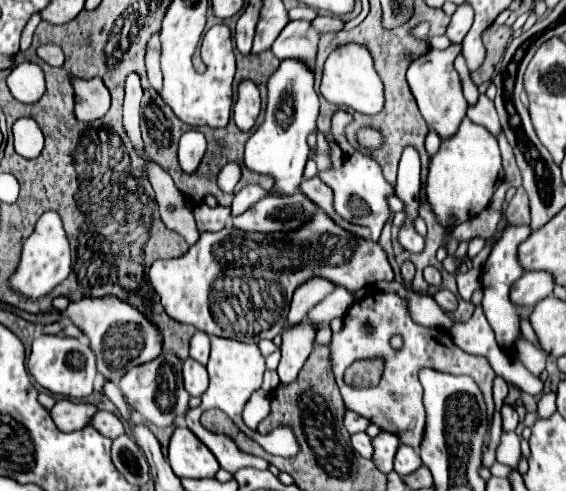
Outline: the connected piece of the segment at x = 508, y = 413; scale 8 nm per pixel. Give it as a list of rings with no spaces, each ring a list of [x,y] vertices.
[[[504,405],[500,413],[502,413],[502,427],[504,427],[504,431],[514,431],[516,425],[518,425],[518,413],[510,405]]]

